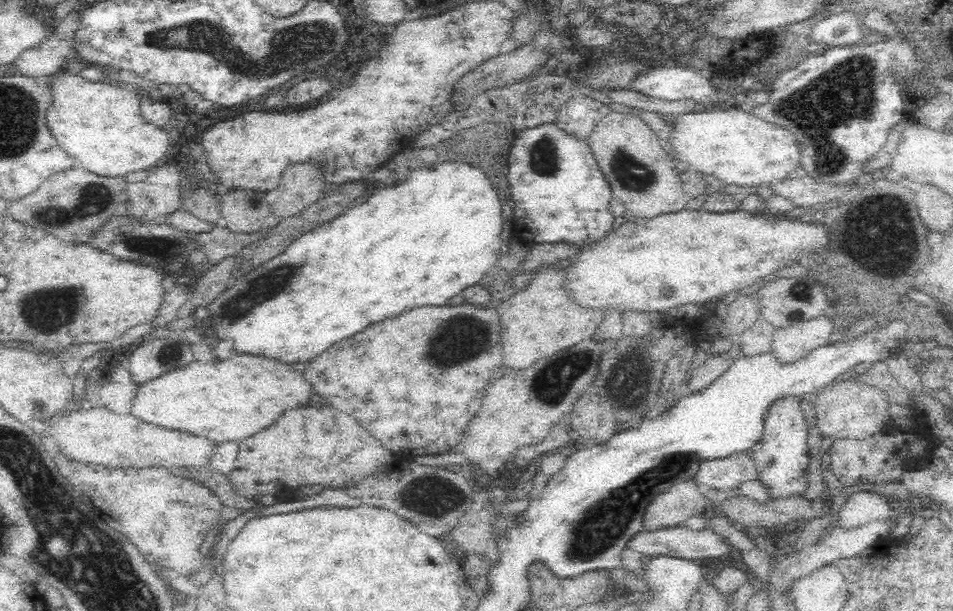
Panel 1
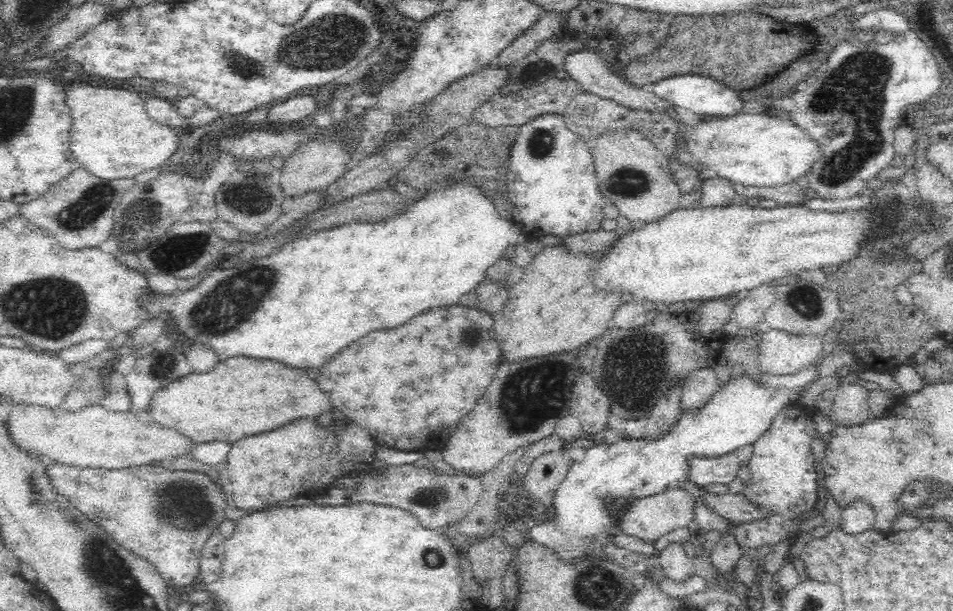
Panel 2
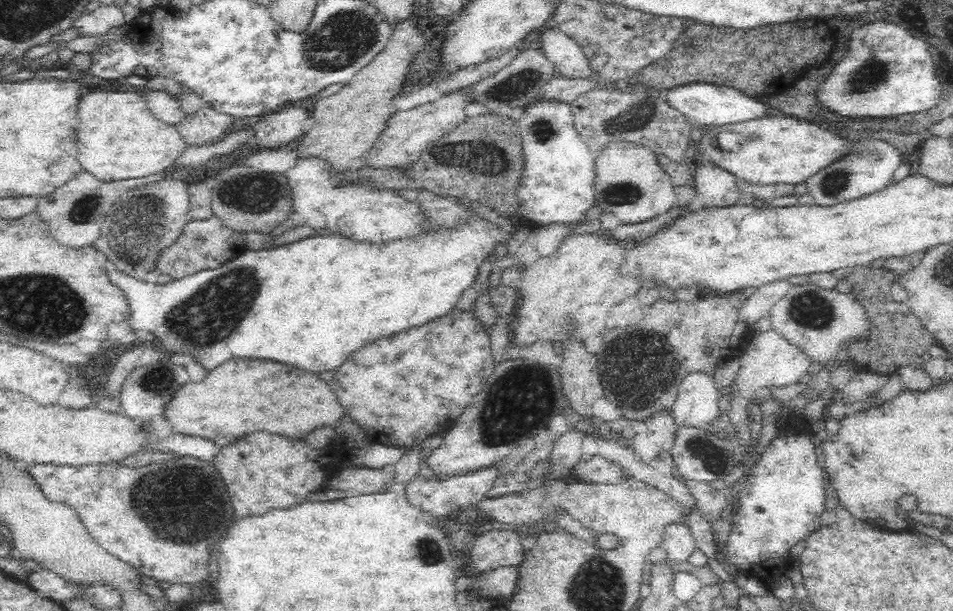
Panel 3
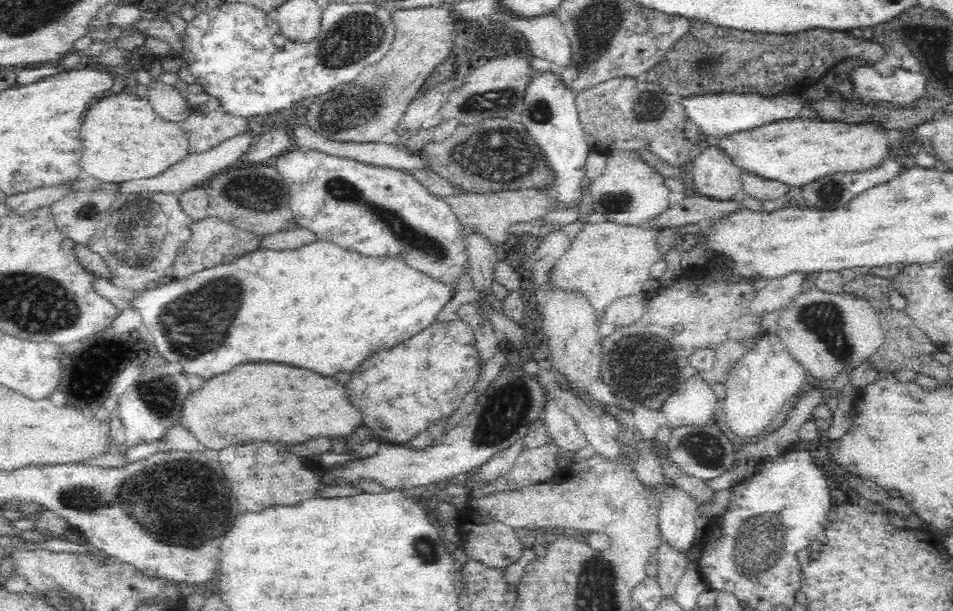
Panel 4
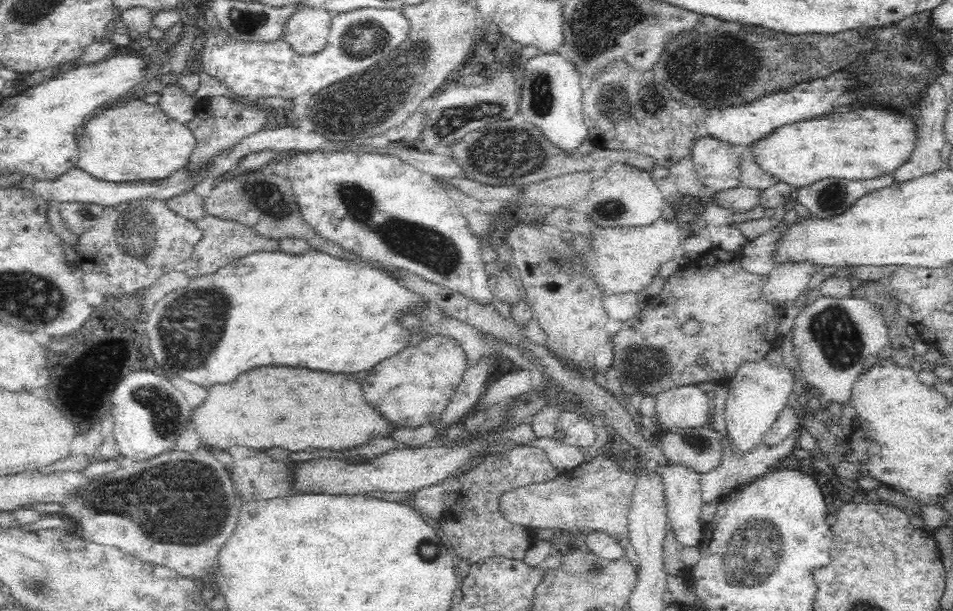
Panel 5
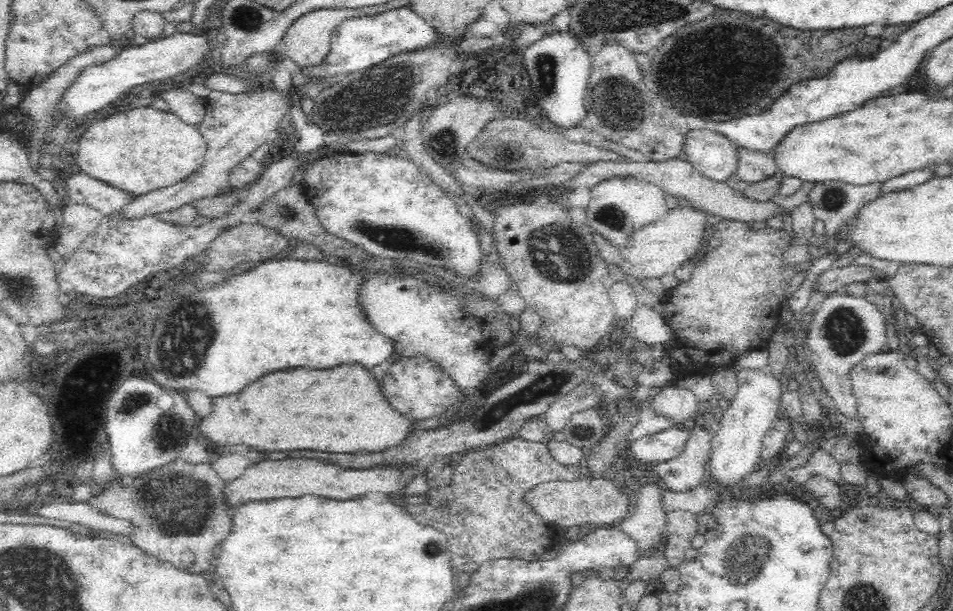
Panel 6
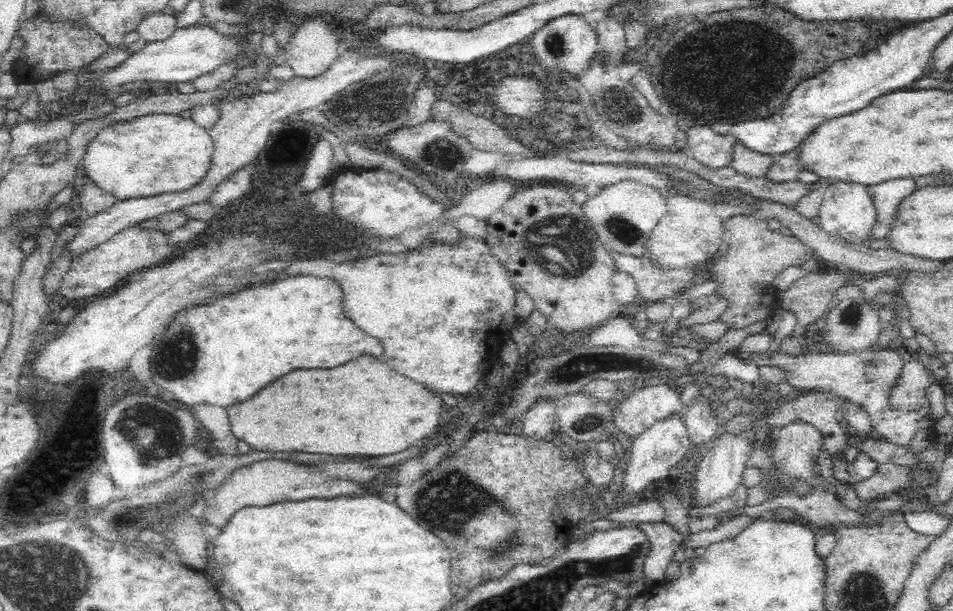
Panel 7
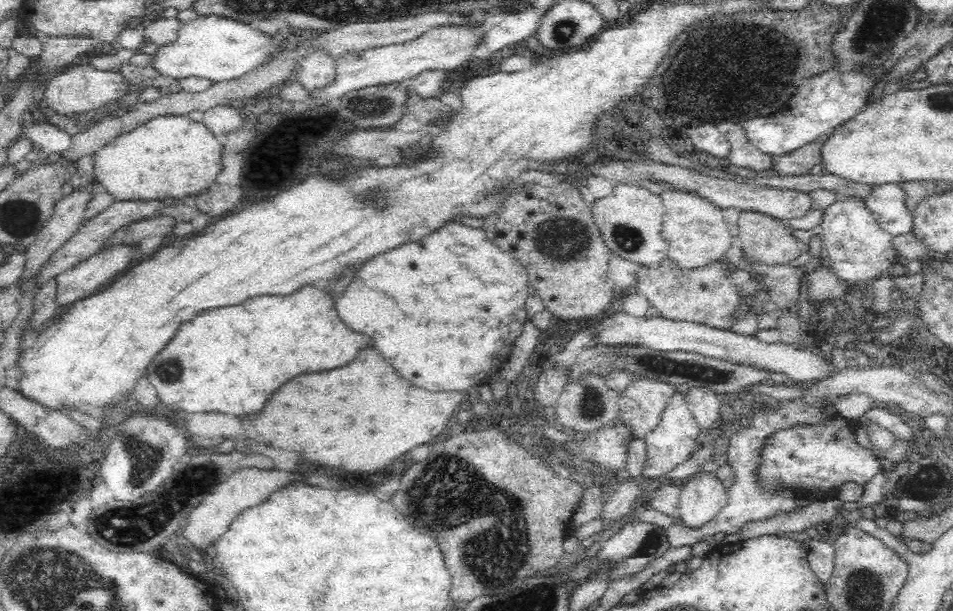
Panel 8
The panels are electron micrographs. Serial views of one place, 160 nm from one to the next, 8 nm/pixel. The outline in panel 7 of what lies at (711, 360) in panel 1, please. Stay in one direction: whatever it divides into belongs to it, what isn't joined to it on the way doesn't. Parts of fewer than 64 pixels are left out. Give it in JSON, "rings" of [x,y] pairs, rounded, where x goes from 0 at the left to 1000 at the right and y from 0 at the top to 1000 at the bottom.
{"rings":[[[695,630],[674,635],[663,642],[657,655],[647,661],[648,671],[643,678],[642,702],[659,714],[672,714],[676,704],[682,700],[688,689],[703,684],[705,678],[716,678],[719,671],[715,645],[707,632]]]}

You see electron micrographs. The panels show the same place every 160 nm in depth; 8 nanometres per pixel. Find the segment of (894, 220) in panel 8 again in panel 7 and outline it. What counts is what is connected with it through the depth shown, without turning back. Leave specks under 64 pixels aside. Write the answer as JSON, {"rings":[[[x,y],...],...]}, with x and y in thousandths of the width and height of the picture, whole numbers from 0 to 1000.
{"rings":[[[940,291],[924,301],[910,304],[919,339],[919,370],[913,378],[910,390],[925,391],[933,378],[935,354],[939,349],[941,334],[962,308],[962,291]]]}

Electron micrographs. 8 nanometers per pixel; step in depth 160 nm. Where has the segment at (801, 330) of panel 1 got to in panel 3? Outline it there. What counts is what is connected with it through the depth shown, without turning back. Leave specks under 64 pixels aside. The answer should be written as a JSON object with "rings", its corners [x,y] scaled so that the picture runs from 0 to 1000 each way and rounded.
{"rings":[[[812,537],[794,545],[793,553],[782,560],[775,586],[776,604],[767,630],[770,633],[770,642],[767,645],[767,668],[764,674],[766,674],[769,694],[772,694],[772,707],[774,707],[778,728],[783,732],[789,723],[789,702],[787,699],[789,689],[785,674],[786,663],[799,664],[807,653],[810,655],[810,633],[825,633],[837,627],[848,610],[851,588],[845,578],[845,571],[836,563],[831,563]]]}

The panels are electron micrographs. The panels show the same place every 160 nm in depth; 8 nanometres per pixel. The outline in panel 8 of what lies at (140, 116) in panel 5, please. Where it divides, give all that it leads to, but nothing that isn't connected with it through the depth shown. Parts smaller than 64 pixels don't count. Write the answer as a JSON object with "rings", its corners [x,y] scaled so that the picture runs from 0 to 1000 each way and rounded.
{"rings":[[[195,187],[163,190],[134,216],[124,218],[99,247],[95,260],[101,298],[124,331],[212,318],[222,304],[233,278],[232,237],[226,221],[214,201],[203,198]]]}

